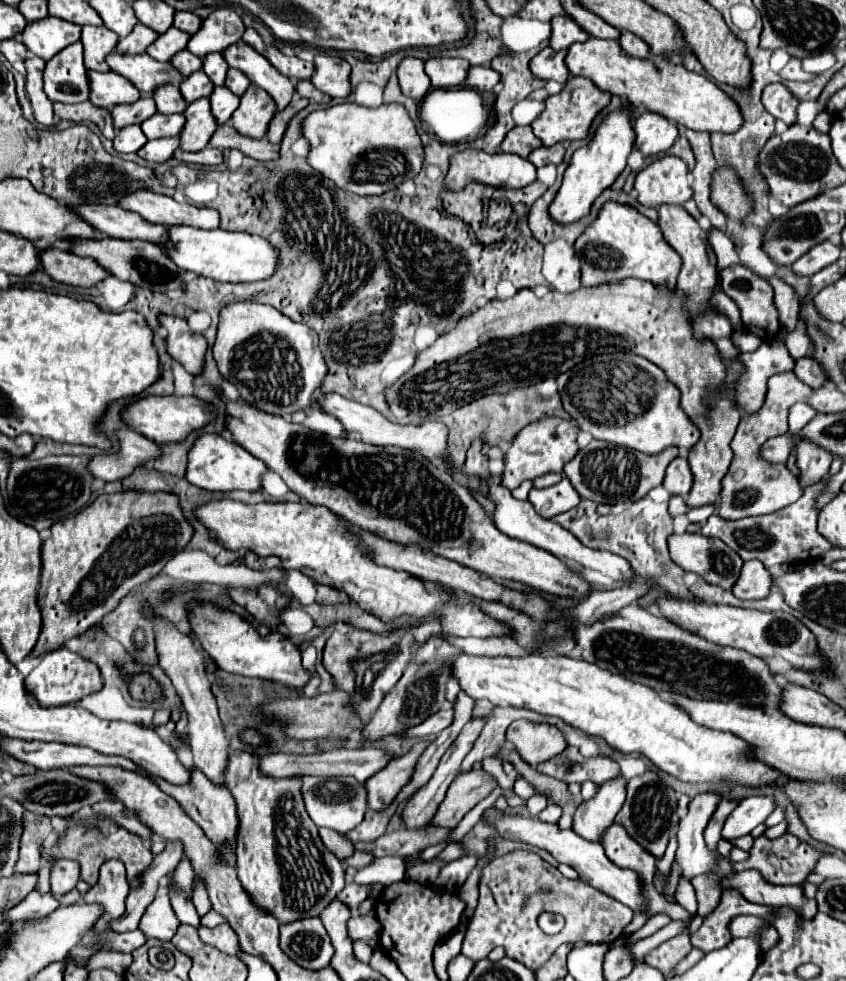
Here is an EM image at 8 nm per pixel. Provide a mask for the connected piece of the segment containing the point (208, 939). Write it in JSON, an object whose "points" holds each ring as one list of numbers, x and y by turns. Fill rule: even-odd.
{"points":[[225,923,225,925,219,925,215,929,207,929,207,927,199,927,199,937,203,943,207,945,213,945,217,947,219,951,225,951,229,955,237,955,241,951,239,947,239,939,237,939,237,933]]}

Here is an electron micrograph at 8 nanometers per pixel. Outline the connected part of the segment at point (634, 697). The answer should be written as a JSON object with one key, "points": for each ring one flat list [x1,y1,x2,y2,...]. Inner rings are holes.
{"points":[[459,653,449,663,449,669,461,691,475,701,487,699,493,707,519,707,539,715,559,717,585,735,603,737,617,751,643,753,661,771,681,781,717,783,719,779,733,779,749,787,773,787,777,777,783,777,777,769,751,759,749,745,743,739,697,725,685,711,663,701,653,689,605,671,595,663,539,653,521,657]]}

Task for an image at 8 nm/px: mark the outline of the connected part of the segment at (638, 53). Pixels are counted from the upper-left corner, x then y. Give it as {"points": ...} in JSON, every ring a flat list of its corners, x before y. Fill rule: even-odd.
{"points":[[621,31,621,37,619,37,619,45,623,45,623,51,631,57,651,57,651,51,647,47,647,43,643,39,639,39,637,35,633,33,623,33]]}

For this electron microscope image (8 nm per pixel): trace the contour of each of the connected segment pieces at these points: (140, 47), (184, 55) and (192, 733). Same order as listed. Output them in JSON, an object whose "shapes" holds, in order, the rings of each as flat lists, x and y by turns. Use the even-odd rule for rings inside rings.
{"shapes":[[[139,23,139,25,131,31,131,35,119,39,115,51,117,51,119,55,139,55,139,53,145,53,145,49,147,49,157,37,159,37,157,31,151,31,149,27,145,27,145,25]],[[183,49,171,59,171,65,177,67,185,77,189,77,191,73,195,73,195,71,199,71,203,67,203,59,199,59,197,55,191,55,191,51]],[[163,619,153,621,157,627,157,651,159,651,159,665,165,669,169,679,173,681,175,691,179,693,183,707,189,717,189,745,193,751,195,767,201,769,213,783,223,783,223,773,229,759,229,741,223,733,221,719,217,715,215,697,211,693,211,681,205,671,205,653,197,647,197,643,187,637,185,633,177,631,175,627,165,625]]]}

